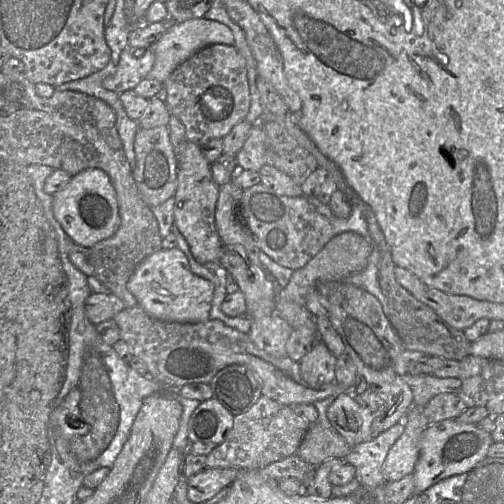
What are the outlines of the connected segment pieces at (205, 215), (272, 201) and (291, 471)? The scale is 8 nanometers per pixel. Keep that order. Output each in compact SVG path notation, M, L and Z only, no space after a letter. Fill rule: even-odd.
M187 141L184 151L178 155L177 188L174 198L174 224L186 239L194 259L199 264L218 262L226 248L215 224L215 210L219 196L211 174L210 164L200 146Z
M261 183L242 191L236 216L248 228L261 251L277 264L292 270L304 267L334 237L329 220L309 203L307 197L278 195Z
M293 454L280 461L273 462L264 468L253 470L258 470L262 476L272 478L276 481L295 478L302 485L300 494L309 495L309 487L314 480L316 468L316 466L304 461L297 454Z

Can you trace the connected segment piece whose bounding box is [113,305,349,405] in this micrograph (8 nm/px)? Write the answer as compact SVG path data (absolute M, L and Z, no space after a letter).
M139 305L123 309L113 319L119 328L121 339L131 347L133 355L146 364L148 375L171 390L178 390L186 384L209 383L223 368L232 364L240 364L251 369L260 379L262 396L283 405L314 404L316 401L324 400L330 396L338 396L344 392L349 393L335 381L321 386L308 384L301 376L298 362L292 360L288 355L275 357L266 353L255 346L248 334L229 327L218 319L196 323L165 322L153 318Z

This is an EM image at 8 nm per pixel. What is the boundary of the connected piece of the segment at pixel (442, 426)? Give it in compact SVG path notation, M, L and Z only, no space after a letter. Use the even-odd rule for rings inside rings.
M446 419L429 424L420 440L420 454L415 466L414 494L420 494L441 480L462 474L471 469L478 462L487 457L489 447L494 443L490 433L482 430L478 425L466 424L456 419Z

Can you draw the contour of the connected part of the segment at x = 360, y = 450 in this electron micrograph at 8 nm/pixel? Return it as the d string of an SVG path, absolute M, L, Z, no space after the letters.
M400 421L369 441L357 444L345 457L345 462L356 469L356 478L360 486L377 487L386 482L381 466L392 445L404 432L404 423Z

